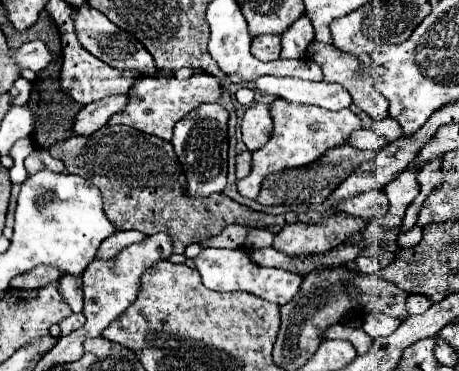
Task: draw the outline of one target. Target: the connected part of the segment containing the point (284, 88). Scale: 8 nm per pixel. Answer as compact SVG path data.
M258 78L254 88L290 102L314 104L326 110L342 110L352 104L346 88L328 82L308 82L300 78Z

